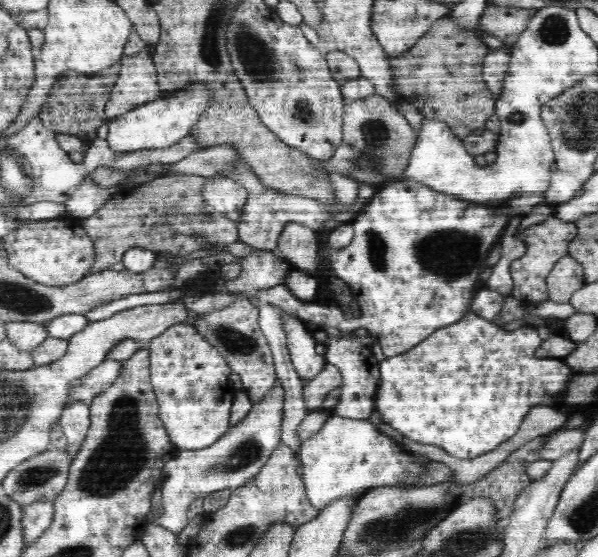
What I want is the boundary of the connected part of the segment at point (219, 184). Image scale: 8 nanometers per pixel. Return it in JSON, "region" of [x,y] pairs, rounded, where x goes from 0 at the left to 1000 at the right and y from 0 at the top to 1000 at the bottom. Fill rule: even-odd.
{"region":[[[356,314],[344,320],[343,338],[338,338],[338,355],[351,384],[371,384],[398,400],[408,382],[415,345],[393,321]]]}

